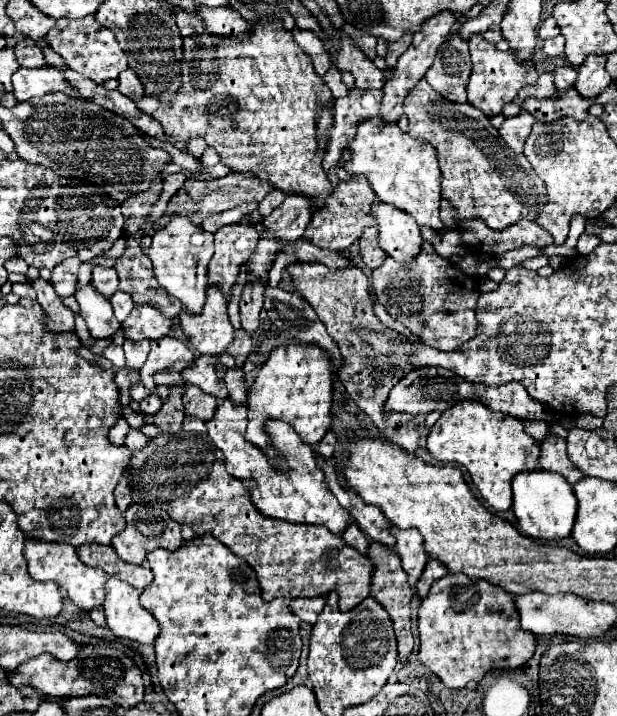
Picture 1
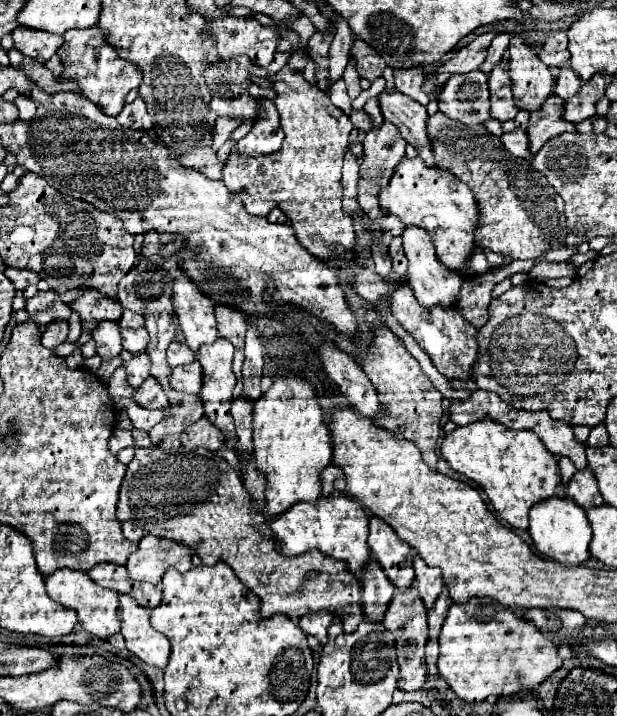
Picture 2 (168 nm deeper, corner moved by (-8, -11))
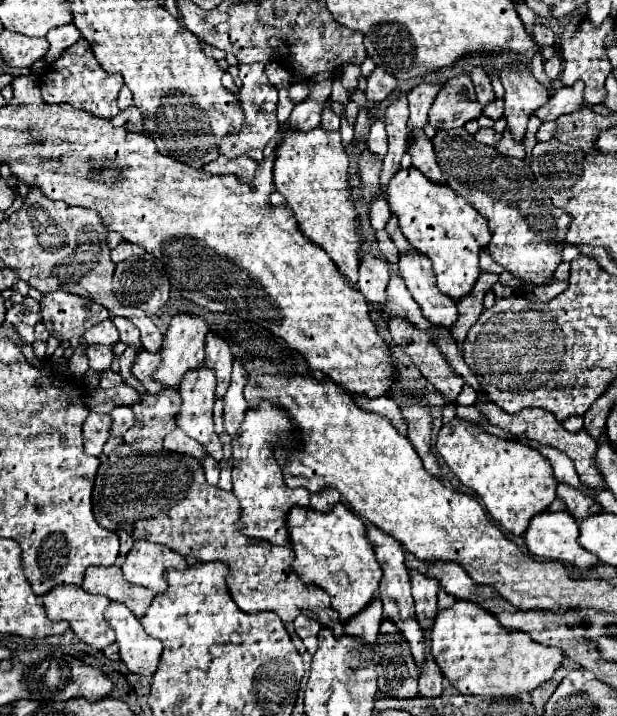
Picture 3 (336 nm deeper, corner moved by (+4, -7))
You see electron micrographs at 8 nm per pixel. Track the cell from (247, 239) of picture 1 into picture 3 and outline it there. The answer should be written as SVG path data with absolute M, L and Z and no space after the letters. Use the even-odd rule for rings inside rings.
M212 330L206 336L206 364L208 364L208 368L212 368L216 372L216 378L218 378L216 396L222 398L230 386L232 352L230 352L230 344Z

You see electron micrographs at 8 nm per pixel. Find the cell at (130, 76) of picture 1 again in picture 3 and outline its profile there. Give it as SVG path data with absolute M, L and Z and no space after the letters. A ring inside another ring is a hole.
M130 106L126 110L122 110L118 116L114 116L112 126L116 128L124 128L124 130L142 130L142 116L140 110L136 106Z

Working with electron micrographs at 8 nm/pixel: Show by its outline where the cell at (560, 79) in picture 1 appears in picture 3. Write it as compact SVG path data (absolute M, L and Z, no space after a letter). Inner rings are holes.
M554 56L550 60L544 62L544 72L548 74L550 80L558 80L560 78L560 72L562 72L562 56Z

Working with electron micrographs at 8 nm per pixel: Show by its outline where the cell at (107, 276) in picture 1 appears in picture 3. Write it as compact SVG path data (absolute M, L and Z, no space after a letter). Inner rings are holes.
M64 290L48 292L40 300L42 322L60 342L80 338L88 328L110 318L110 312L86 296Z

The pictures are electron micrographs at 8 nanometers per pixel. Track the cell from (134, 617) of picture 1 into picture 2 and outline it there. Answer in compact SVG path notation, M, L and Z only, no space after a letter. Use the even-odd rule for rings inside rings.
M128 594L120 596L120 622L126 648L144 664L166 668L170 658L170 640L150 628L150 610L136 604Z

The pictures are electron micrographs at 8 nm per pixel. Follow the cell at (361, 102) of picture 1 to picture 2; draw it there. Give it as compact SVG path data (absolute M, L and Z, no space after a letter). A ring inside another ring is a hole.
M352 112L350 120L352 120L352 124L354 124L356 130L364 130L364 132L372 130L372 120L368 118L366 112Z

